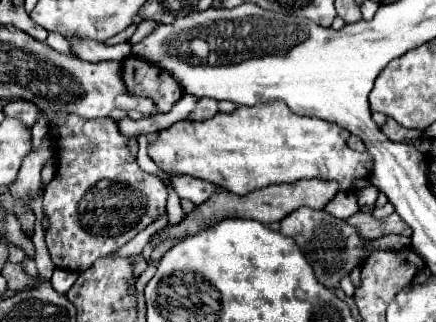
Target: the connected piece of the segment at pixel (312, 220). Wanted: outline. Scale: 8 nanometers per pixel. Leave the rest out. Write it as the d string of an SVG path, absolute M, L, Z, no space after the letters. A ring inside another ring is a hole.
M299 208L299 210L291 212L285 220L281 220L281 234L289 236L297 242L297 246L301 248L301 252L313 266L317 280L327 288L339 286L341 276L349 274L355 264L359 264L359 262L363 262L363 258L367 258L367 254L373 250L371 244L381 246L381 250L397 250L397 248L411 244L411 240L407 236L395 236L395 234L383 236L375 242L363 240L357 234L357 230L353 230L353 226L349 226L347 222L329 216L325 210L313 210L313 208Z

